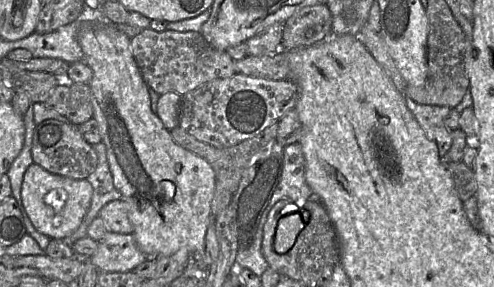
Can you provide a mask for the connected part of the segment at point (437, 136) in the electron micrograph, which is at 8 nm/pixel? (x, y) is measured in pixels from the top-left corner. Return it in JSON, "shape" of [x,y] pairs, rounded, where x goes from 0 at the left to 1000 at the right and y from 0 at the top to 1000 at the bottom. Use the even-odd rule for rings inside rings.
{"shape":[[[820,328],[820,352],[826,380],[836,397],[862,470],[887,512],[895,551],[907,533],[915,505],[915,456],[905,446],[901,415],[913,387],[907,369],[872,362],[850,362]]]}

